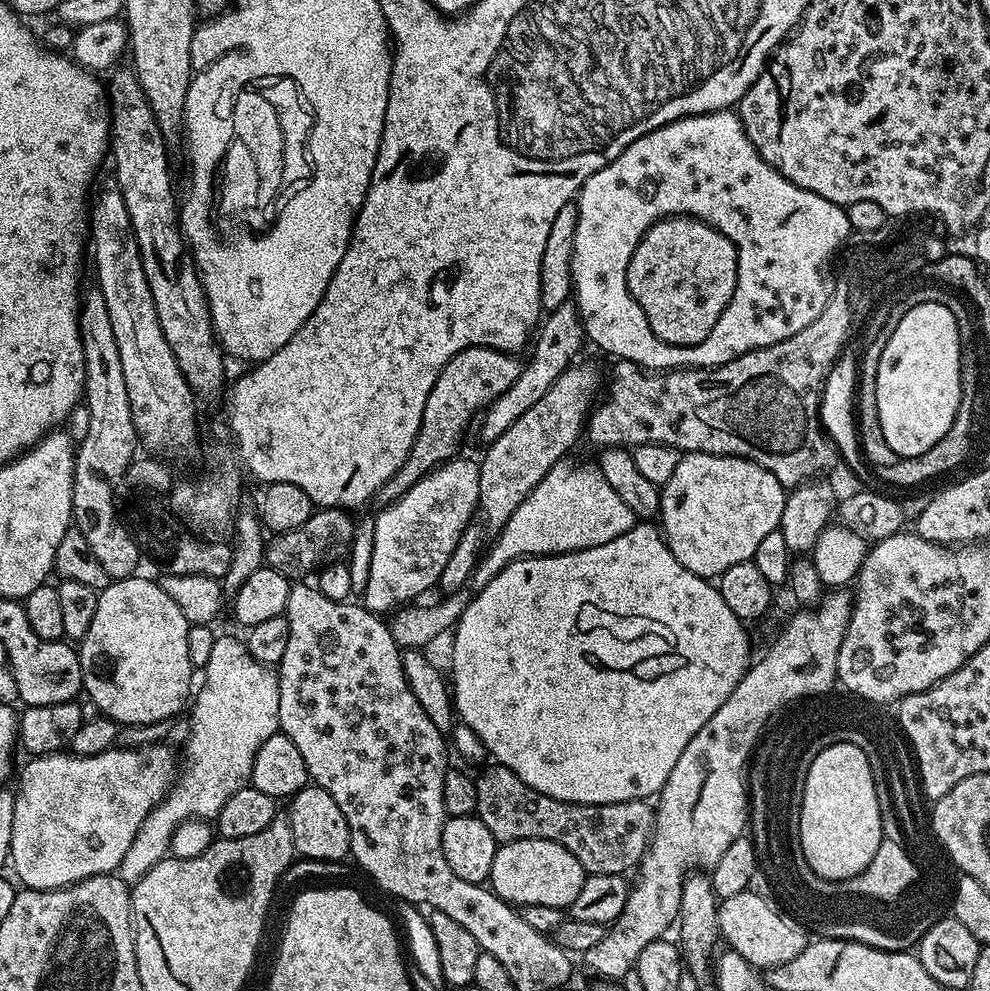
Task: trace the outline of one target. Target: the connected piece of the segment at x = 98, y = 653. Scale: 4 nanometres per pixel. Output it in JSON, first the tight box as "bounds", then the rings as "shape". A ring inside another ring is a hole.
{"bounds":[78,575,194,726],"shape":[[[140,575],[113,579],[107,586],[99,589],[98,606],[94,609],[90,630],[86,630],[86,634],[78,642],[83,691],[87,699],[98,706],[101,717],[108,717],[120,726],[162,722],[179,716],[184,699],[186,704],[193,691],[194,669],[190,653],[186,650],[186,634],[190,626],[186,618],[182,618],[182,610],[178,610],[177,604],[166,595],[166,590],[162,590],[155,579],[147,580]]]}

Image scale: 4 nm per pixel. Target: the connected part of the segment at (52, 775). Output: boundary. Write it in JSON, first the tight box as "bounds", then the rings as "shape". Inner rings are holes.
{"bounds":[10,743,178,890],"shape":[[[167,743],[141,744],[139,748],[121,748],[113,746],[105,750],[104,753],[94,754],[92,757],[75,756],[71,751],[51,752],[45,756],[31,757],[28,765],[20,772],[20,785],[14,788],[16,801],[14,802],[14,830],[10,838],[10,868],[16,871],[15,879],[24,888],[34,890],[50,890],[51,888],[64,888],[68,884],[73,884],[79,880],[85,880],[91,876],[106,876],[115,873],[119,869],[122,858],[126,856],[126,850],[130,850],[130,842],[134,842],[134,834],[138,834],[138,826],[158,806],[164,801],[169,790],[178,775],[178,756],[171,752]]]}

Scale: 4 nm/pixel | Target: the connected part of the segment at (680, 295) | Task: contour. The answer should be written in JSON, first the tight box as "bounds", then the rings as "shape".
{"bounds":[627,215,736,346],"shape":[[[688,215],[663,218],[649,228],[635,246],[627,266],[627,288],[646,314],[658,339],[676,346],[698,345],[714,328],[730,302],[736,285],[736,247],[718,229]]]}

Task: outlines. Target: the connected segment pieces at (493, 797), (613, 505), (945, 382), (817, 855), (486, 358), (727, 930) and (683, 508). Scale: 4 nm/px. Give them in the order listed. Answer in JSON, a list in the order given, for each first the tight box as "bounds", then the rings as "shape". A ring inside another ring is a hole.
[{"bounds":[475,762,654,876],"shape":[[[492,762],[475,777],[478,790],[475,816],[482,826],[494,834],[497,845],[515,840],[545,840],[566,846],[578,862],[582,862],[585,873],[614,874],[624,876],[631,873],[648,850],[654,827],[654,808],[648,800],[627,800],[609,804],[579,804],[550,798],[534,786],[526,786],[514,770]]]},{"bounds":[468,458,637,589],"shape":[[[568,458],[559,460],[546,478],[534,486],[526,502],[510,514],[510,522],[506,522],[504,529],[495,533],[493,540],[496,541],[493,544],[491,541],[490,547],[476,561],[476,568],[468,579],[469,589],[485,588],[507,564],[515,560],[526,556],[557,556],[563,552],[602,546],[602,542],[614,542],[614,538],[626,534],[637,523],[630,506],[614,494],[599,467],[571,464],[570,461]]]},{"bounds":[876,301,962,458],"shape":[[[922,301],[906,311],[898,326],[895,327],[894,334],[890,335],[886,350],[882,350],[882,358],[878,358],[878,378],[876,379],[876,385],[878,386],[878,418],[882,422],[882,435],[886,437],[886,446],[890,446],[890,450],[894,450],[894,454],[898,458],[926,454],[950,430],[950,426],[955,421],[960,402],[960,354],[962,349],[960,333],[962,333],[962,328],[956,323],[956,317],[946,306],[940,305],[938,302]]]},{"bounds":[800,744,886,880],"shape":[[[832,744],[826,746],[819,754],[808,760],[809,770],[804,778],[804,793],[800,807],[800,846],[810,870],[827,880],[845,880],[860,876],[870,866],[870,858],[878,854],[878,846],[886,839],[886,820],[882,815],[882,796],[878,791],[878,777],[870,774],[870,762],[866,758],[863,748],[852,744]]]},{"bounds":[378,348,522,506],"shape":[[[467,348],[446,362],[426,398],[426,410],[422,410],[422,422],[406,462],[402,462],[400,469],[380,487],[378,500],[381,500],[381,505],[387,506],[402,498],[402,494],[417,484],[425,472],[441,462],[453,459],[459,453],[456,451],[464,440],[464,431],[474,424],[472,412],[479,413],[493,404],[504,393],[506,382],[518,378],[522,364],[516,359],[511,352],[499,352],[493,348]]]},{"bounds":[716,890,810,970],"shape":[[[749,890],[734,894],[734,898],[720,900],[716,909],[716,924],[720,928],[723,943],[728,943],[725,945],[731,951],[742,954],[746,962],[761,970],[782,966],[782,962],[790,962],[790,958],[802,954],[804,947],[810,942],[808,929],[769,900],[759,896],[755,890]]]},{"bounds":[658,452,786,578],"shape":[[[689,452],[681,455],[674,474],[670,474],[670,478],[660,489],[660,514],[658,524],[662,529],[664,542],[668,545],[668,549],[672,551],[674,558],[678,558],[678,562],[682,562],[682,566],[686,570],[690,570],[694,574],[705,578],[719,578],[723,572],[730,570],[730,566],[738,566],[738,562],[751,560],[754,553],[758,550],[758,545],[762,543],[762,538],[766,538],[766,534],[770,534],[779,529],[782,510],[784,509],[785,495],[786,489],[780,485],[778,478],[774,478],[772,471],[765,467],[763,463],[755,460],[747,460],[735,454],[719,456],[716,452]]]}]

